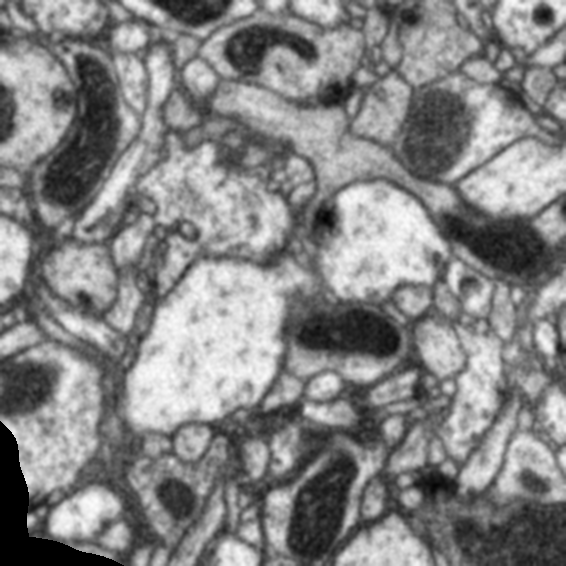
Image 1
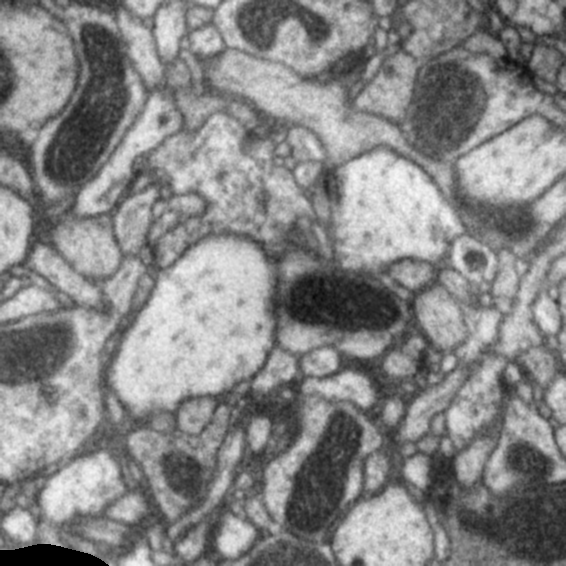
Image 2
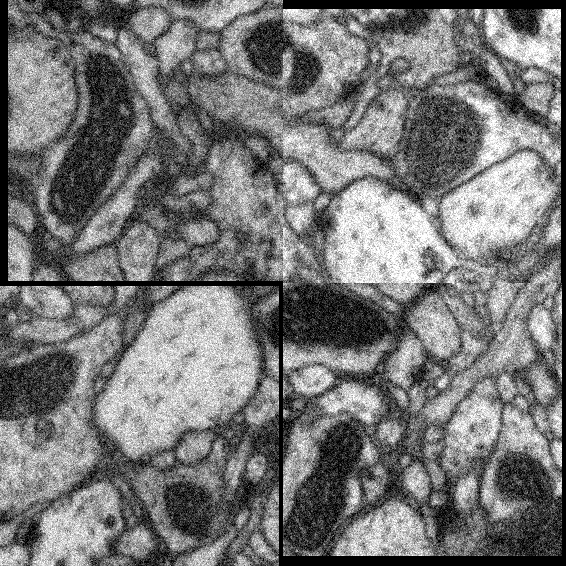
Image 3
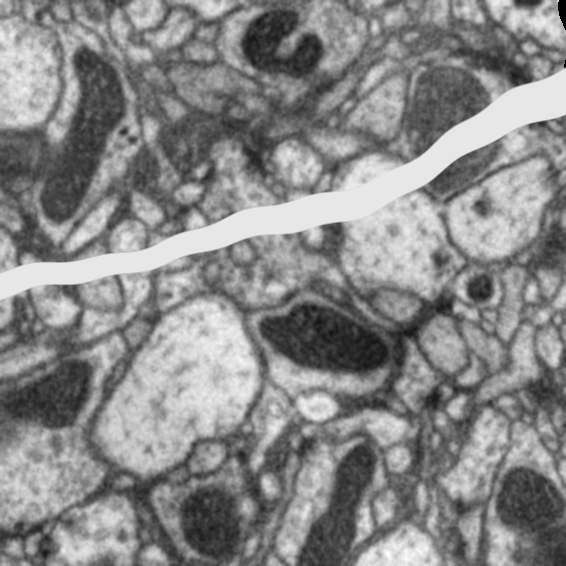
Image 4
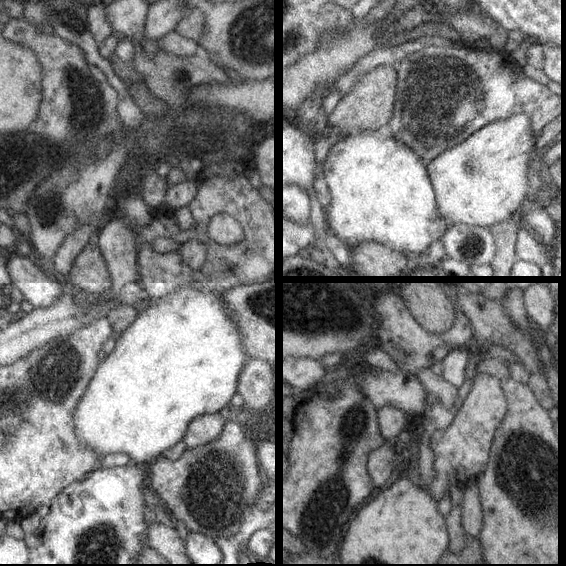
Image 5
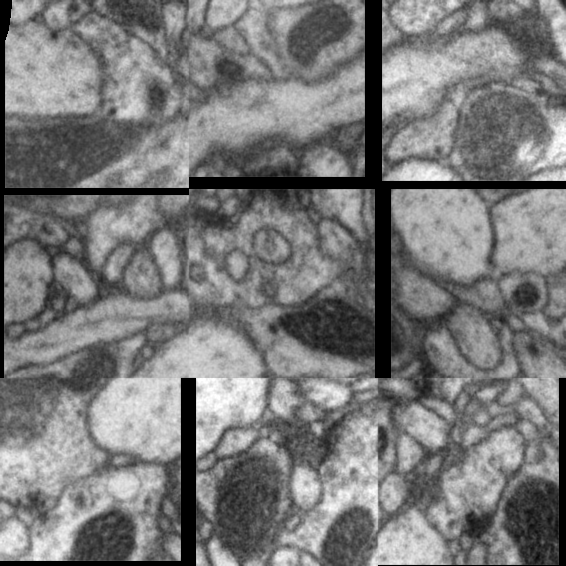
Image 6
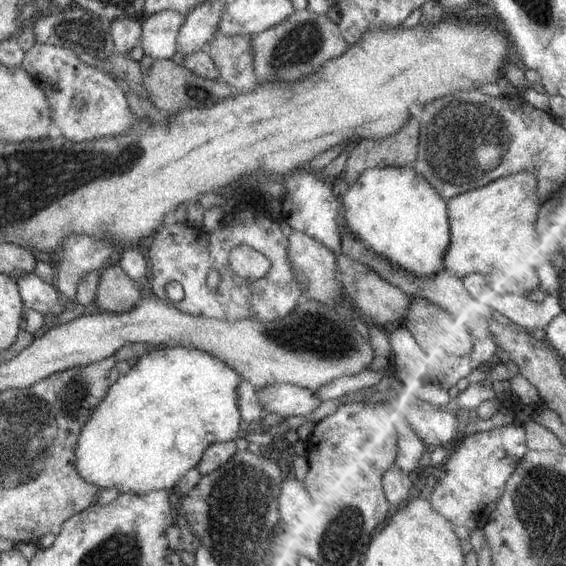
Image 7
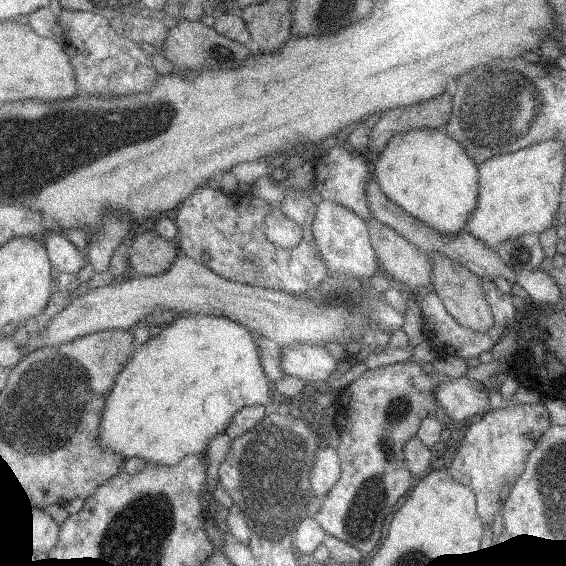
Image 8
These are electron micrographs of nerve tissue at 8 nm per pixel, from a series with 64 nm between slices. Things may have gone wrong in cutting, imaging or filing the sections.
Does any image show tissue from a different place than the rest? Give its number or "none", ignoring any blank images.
none

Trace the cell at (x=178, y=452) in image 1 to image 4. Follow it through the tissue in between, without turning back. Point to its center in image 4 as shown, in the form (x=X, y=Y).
(x=208, y=456)

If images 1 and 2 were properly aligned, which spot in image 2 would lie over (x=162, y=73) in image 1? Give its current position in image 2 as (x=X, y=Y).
(x=168, y=44)

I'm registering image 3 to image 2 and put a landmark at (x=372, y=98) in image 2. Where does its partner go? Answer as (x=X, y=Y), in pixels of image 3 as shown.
(x=361, y=133)

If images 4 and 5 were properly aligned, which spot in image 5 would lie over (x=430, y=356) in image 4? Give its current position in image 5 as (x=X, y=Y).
(x=418, y=318)

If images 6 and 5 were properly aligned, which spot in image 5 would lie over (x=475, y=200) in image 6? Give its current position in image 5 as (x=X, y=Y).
(x=414, y=158)

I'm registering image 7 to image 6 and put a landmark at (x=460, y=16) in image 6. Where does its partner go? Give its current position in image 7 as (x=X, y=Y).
(x=410, y=24)

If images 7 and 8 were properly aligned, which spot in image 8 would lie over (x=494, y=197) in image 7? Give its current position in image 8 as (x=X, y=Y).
(x=524, y=162)

